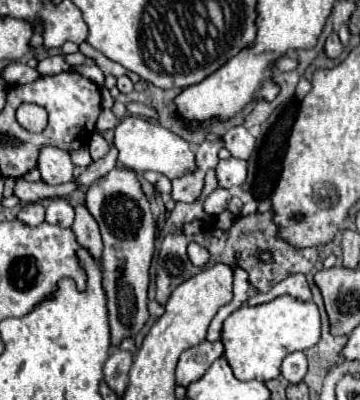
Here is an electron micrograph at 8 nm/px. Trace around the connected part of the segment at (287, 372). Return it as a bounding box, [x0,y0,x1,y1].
[282,352,308,384]

